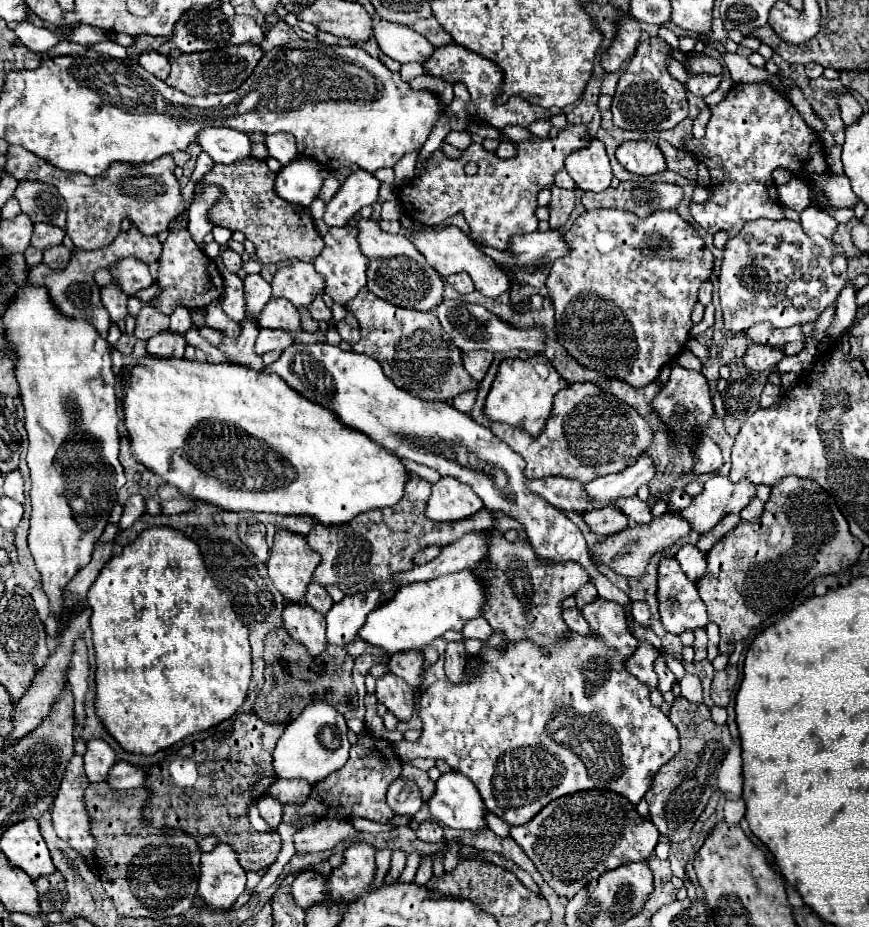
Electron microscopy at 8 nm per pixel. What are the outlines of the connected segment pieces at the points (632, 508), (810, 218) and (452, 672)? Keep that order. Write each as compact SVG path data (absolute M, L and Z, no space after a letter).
M636 495L634 497L628 497L628 499L618 499L616 501L616 507L620 507L620 511L624 511L624 515L628 515L628 519L634 519L640 525L650 523L654 519L652 513L650 513L648 503L640 501Z
M806 207L802 213L800 213L800 223L804 227L804 233L806 235L816 235L816 233L822 233L826 237L832 237L832 233L836 231L838 223L836 219L832 219L828 213L824 213L822 209L818 207Z
M452 641L446 647L446 677L452 683L460 683L462 681L462 673L464 673L464 665L466 665L466 651L464 651L464 641Z

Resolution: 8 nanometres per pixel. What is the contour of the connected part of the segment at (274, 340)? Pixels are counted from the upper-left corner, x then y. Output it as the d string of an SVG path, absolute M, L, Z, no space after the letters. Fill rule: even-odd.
M262 329L256 339L256 353L262 355L266 351L284 351L284 347L292 345L292 331L280 331L280 329Z

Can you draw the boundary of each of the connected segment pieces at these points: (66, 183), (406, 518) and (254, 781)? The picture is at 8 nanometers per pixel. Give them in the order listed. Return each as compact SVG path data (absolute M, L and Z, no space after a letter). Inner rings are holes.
M10 145L8 161L4 167L16 179L38 179L44 183L52 183L58 187L60 195L68 205L66 217L66 235L72 243L80 249L92 251L102 249L116 239L120 233L120 221L130 217L130 221L144 233L144 235L158 235L168 229L168 223L186 211L188 201L180 193L180 183L174 175L174 161L170 155L156 159L152 163L128 165L124 171L108 169L108 175L88 177L84 173L70 173L62 171L48 161L40 159L38 155L26 151L20 145Z
M410 473L410 479L404 487L404 495L394 507L364 511L350 523L342 523L342 525L314 523L312 531L306 535L308 545L322 557L320 565L314 571L314 581L322 587L334 585L340 591L344 591L344 595L356 595L356 593L366 593L370 589L380 589L382 599L388 601L398 591L392 577L396 573L410 571L414 567L414 555L418 551L422 551L428 545L444 547L460 539L464 533L492 529L496 525L496 511L488 507L456 523L436 523L428 519L424 511L430 497L430 487L432 483Z
M254 711L238 713L232 719L232 727L228 727L228 735L236 735L232 739L232 759L236 759L236 767L232 771L198 771L198 781L192 789L182 789L174 785L168 773L168 759L158 761L148 769L148 781L152 789L150 805L144 809L144 817L154 827L176 827L188 831L190 835L216 835L222 843L228 843L234 851L238 851L238 861L246 871L262 871L280 853L282 839L278 831L258 833L248 825L248 807L264 797L274 781L278 781L272 751L278 741L278 729L286 729L286 723L264 723Z

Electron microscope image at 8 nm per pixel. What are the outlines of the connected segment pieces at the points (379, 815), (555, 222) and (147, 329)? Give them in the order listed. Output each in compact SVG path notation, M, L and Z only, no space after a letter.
M364 733L358 737L358 743L350 749L348 763L340 769L328 775L328 779L316 783L312 787L312 795L302 807L288 807L284 805L282 821L290 823L296 819L302 819L306 815L312 817L338 817L338 819L352 819L352 817L366 817L378 823L388 823L394 813L386 805L386 789L388 785L398 779L400 775L400 759L396 757L392 745L384 739L376 739L370 733Z
M552 187L552 199L550 199L550 205L548 205L548 211L550 211L548 223L554 229L562 227L568 221L572 209L574 209L574 191Z
M148 301L142 305L138 317L136 317L136 331L134 335L138 339L150 339L152 335L158 335L168 327L168 315L164 315L160 309L152 307L154 303Z

